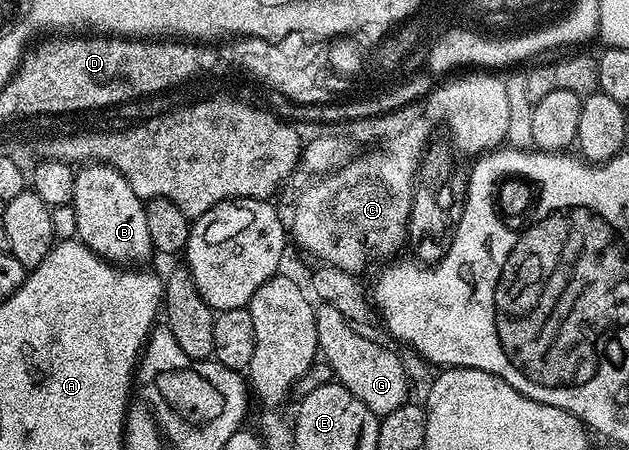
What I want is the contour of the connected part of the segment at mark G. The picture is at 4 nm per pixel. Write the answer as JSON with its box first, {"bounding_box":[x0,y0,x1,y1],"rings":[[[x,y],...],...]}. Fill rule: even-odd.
{"bounding_box":[315,302,411,417],"rings":[[[320,302],[315,308],[318,350],[341,384],[378,417],[390,414],[408,402],[411,383],[404,360],[391,349],[365,337],[334,306]]]}

